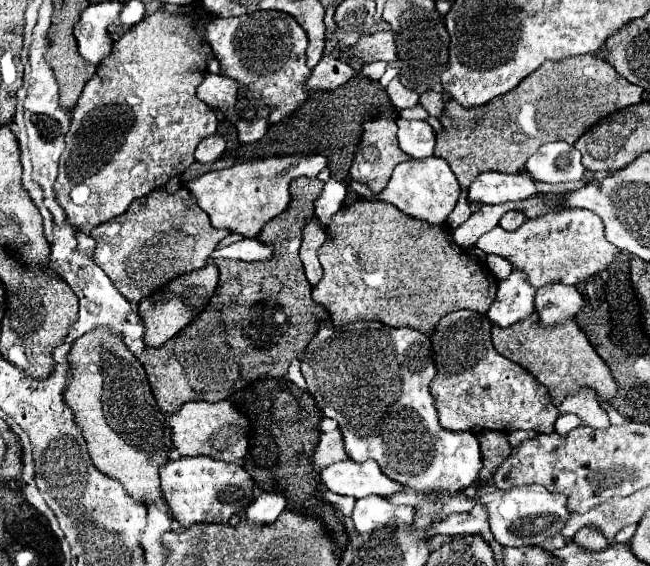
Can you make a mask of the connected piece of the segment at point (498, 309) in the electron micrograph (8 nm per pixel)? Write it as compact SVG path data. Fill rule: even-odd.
M511 273L509 279L499 281L497 297L487 311L487 319L497 327L509 327L533 313L535 289L527 285L523 273Z

